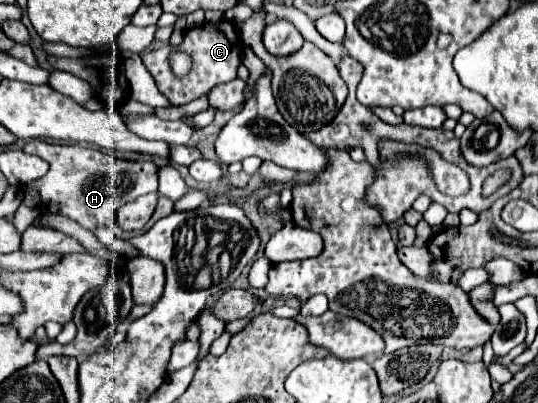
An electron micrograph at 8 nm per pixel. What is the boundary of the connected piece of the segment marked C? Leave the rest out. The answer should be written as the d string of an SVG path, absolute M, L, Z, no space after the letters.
M221 20L217 24L203 24L203 26L195 26L195 28L187 30L185 38L177 46L177 50L189 52L193 56L193 68L191 68L191 72L185 78L173 76L173 72L169 68L169 62L167 62L167 56L171 52L169 44L161 46L159 50L153 50L153 52L147 52L147 54L141 56L145 68L153 74L159 92L165 94L171 100L173 106L187 104L187 102L207 94L215 84L231 82L231 80L237 78L237 66L241 64L241 42L239 42L237 28L231 22L227 22L227 20Z

